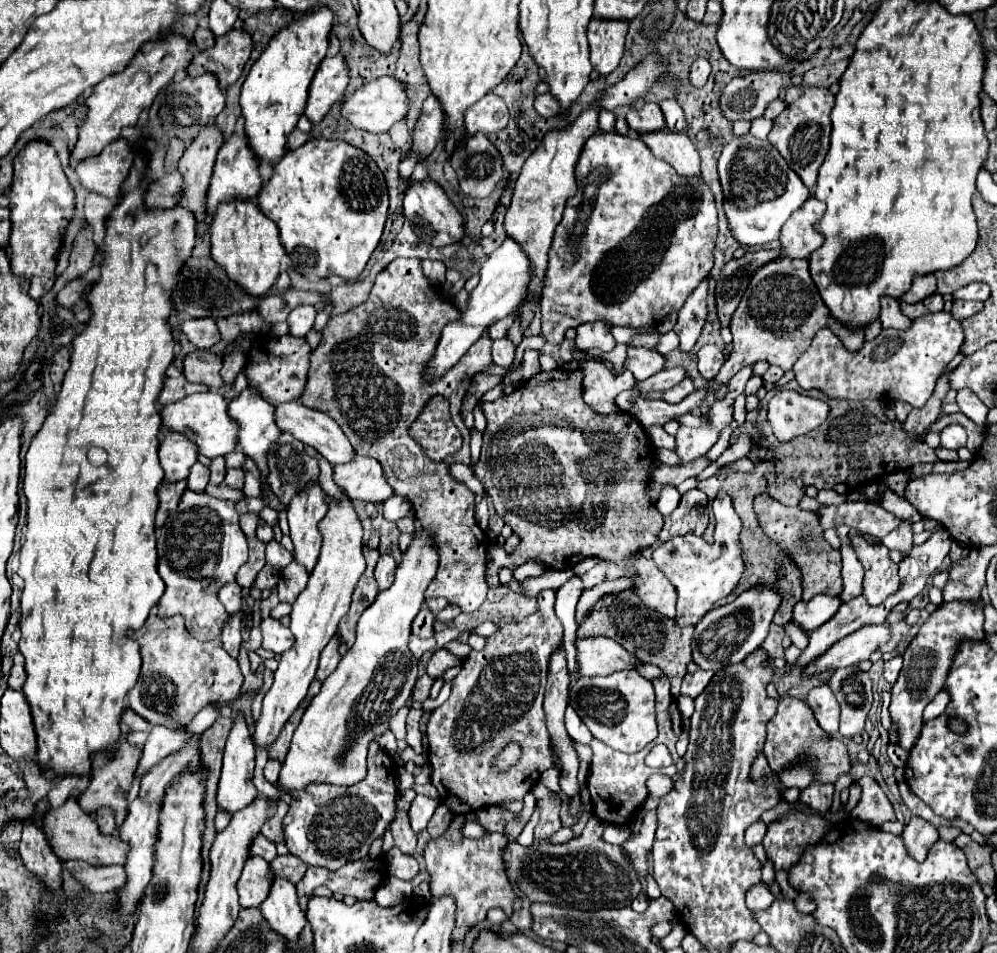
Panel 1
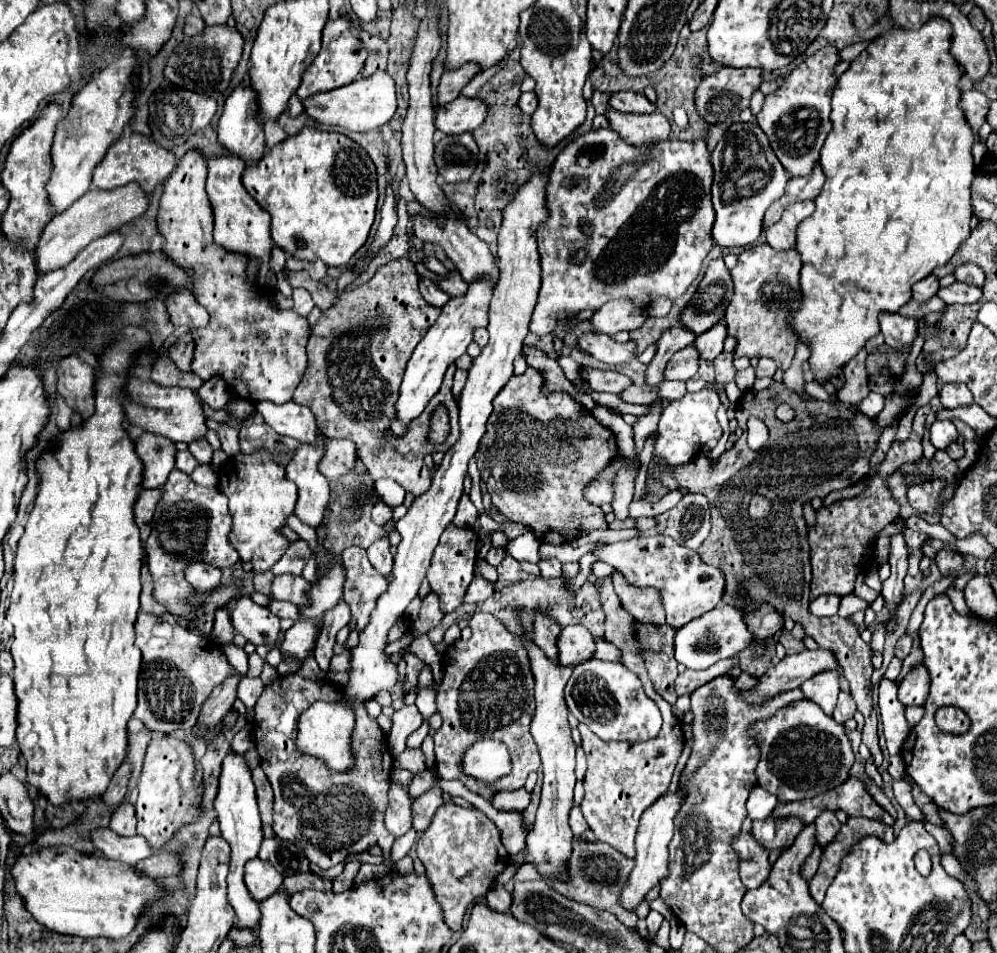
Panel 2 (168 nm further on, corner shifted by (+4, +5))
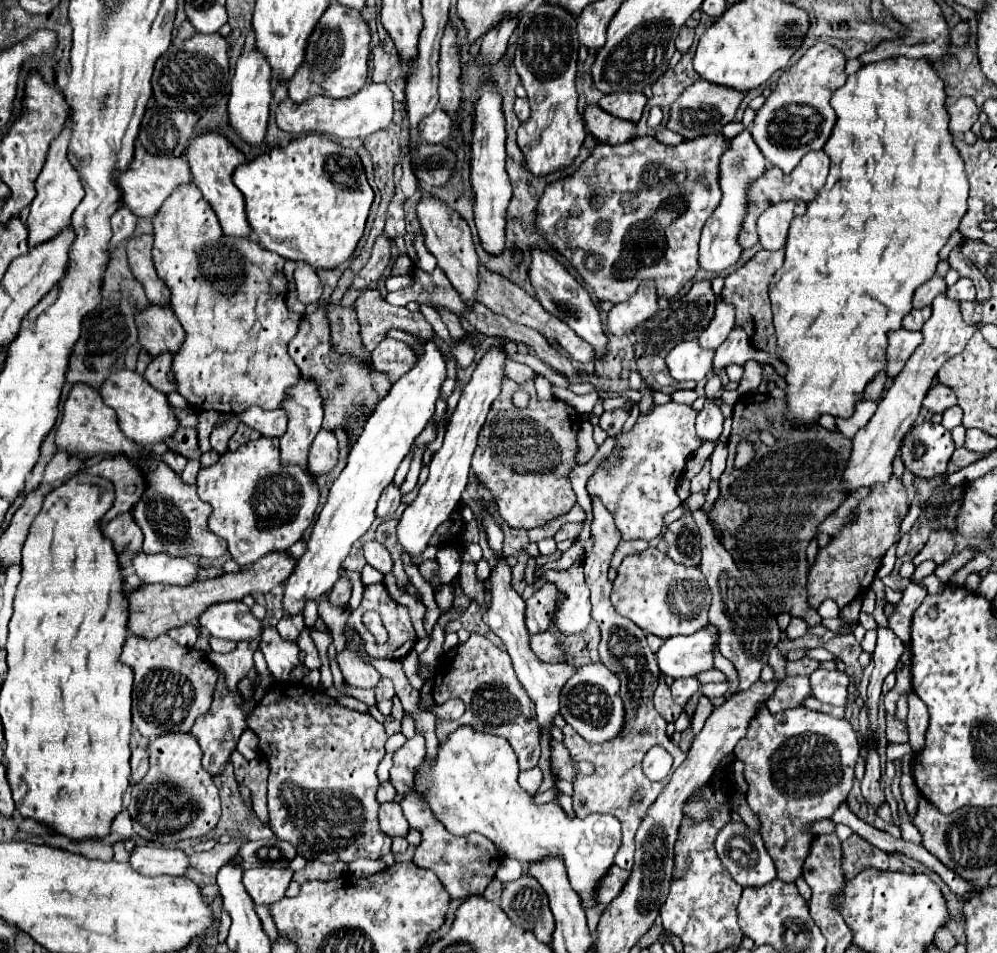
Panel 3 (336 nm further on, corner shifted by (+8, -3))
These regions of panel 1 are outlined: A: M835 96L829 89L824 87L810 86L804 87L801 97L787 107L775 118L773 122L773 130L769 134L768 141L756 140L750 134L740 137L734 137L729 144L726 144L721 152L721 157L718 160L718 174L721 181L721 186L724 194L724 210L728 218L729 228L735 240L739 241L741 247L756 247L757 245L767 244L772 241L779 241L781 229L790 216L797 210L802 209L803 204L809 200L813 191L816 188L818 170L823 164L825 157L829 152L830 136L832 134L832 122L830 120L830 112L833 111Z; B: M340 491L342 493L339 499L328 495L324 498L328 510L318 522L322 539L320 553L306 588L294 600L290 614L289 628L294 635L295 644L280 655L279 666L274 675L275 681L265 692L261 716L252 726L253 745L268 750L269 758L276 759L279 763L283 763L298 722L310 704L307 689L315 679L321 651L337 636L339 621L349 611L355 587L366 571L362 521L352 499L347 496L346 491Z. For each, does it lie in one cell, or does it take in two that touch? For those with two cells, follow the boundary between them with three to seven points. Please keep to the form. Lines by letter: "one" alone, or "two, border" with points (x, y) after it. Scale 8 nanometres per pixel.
A: two, border (767, 141), (786, 161), (811, 193)
B: two, border (306, 698), (293, 712), (268, 749)

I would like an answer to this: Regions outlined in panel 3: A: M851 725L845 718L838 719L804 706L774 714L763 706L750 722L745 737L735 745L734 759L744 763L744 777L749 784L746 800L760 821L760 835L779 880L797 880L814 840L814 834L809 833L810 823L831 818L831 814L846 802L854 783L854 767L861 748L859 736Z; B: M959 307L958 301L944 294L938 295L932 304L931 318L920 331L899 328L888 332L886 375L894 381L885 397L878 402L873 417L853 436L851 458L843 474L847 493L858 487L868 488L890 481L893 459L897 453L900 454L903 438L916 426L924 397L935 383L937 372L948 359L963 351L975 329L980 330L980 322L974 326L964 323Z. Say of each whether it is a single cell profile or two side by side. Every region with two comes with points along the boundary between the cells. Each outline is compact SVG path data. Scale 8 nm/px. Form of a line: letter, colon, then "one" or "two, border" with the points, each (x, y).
A: one
B: two, border (920, 331), (921, 342), (910, 354), (910, 357), (894, 378)

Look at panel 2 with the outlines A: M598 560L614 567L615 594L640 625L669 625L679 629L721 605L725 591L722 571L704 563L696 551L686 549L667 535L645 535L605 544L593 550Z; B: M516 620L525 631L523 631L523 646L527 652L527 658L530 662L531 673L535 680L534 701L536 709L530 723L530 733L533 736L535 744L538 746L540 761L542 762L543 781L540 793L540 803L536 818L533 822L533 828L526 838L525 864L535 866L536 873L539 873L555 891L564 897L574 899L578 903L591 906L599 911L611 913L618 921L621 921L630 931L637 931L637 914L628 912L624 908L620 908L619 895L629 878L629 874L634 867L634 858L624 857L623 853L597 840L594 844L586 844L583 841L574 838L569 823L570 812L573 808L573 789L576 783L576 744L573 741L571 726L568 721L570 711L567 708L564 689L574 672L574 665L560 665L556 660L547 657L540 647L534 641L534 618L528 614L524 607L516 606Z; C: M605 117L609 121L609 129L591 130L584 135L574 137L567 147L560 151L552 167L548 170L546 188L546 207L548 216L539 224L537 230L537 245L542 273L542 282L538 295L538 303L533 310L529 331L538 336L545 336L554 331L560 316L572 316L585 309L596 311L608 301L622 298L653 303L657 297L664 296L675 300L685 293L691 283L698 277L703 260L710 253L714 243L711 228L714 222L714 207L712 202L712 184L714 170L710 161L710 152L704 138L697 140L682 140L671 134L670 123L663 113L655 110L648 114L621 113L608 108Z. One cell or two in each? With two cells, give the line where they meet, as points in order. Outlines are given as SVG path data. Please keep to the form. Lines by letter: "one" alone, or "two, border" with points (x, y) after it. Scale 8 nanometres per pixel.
A: two, border (615, 569), (628, 584), (641, 588), (651, 587), (658, 593), (666, 623)
B: two, border (574, 838), (567, 866), (567, 881), (549, 877), (545, 879)
C: two, border (609, 128), (612, 128), (627, 142), (636, 145), (671, 137)

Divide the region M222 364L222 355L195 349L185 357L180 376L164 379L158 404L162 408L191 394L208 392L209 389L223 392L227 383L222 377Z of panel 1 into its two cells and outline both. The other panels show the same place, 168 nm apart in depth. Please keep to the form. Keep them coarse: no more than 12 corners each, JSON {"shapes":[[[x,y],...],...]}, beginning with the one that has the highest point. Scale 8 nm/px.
{"shapes":[[[195,349],[185,357],[188,382],[224,391],[223,356]],[[183,373],[166,377],[158,404],[162,408],[191,394],[208,392]]]}

